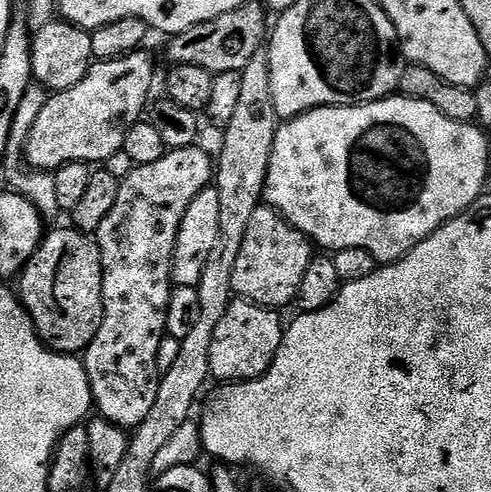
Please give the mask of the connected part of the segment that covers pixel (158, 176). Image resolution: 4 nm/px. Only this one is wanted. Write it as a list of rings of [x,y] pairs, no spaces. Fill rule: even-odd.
[[[203,145],[187,146],[177,150],[169,150],[162,156],[162,160],[154,160],[154,164],[137,166],[132,169],[130,176],[126,176],[120,184],[118,200],[114,208],[110,208],[110,216],[102,220],[102,228],[96,231],[94,238],[100,247],[101,254],[101,272],[102,272],[102,322],[98,328],[97,335],[94,336],[87,348],[82,354],[82,361],[86,368],[86,376],[90,380],[90,392],[92,393],[92,405],[95,413],[101,418],[110,420],[116,426],[125,428],[135,428],[141,426],[150,416],[150,408],[154,408],[154,399],[158,396],[158,384],[160,383],[160,372],[158,370],[157,355],[158,346],[166,335],[166,312],[168,311],[168,301],[174,289],[172,284],[172,257],[174,248],[178,240],[178,228],[182,224],[182,216],[186,216],[186,208],[207,186],[214,182],[214,158],[207,154],[202,148]]]

